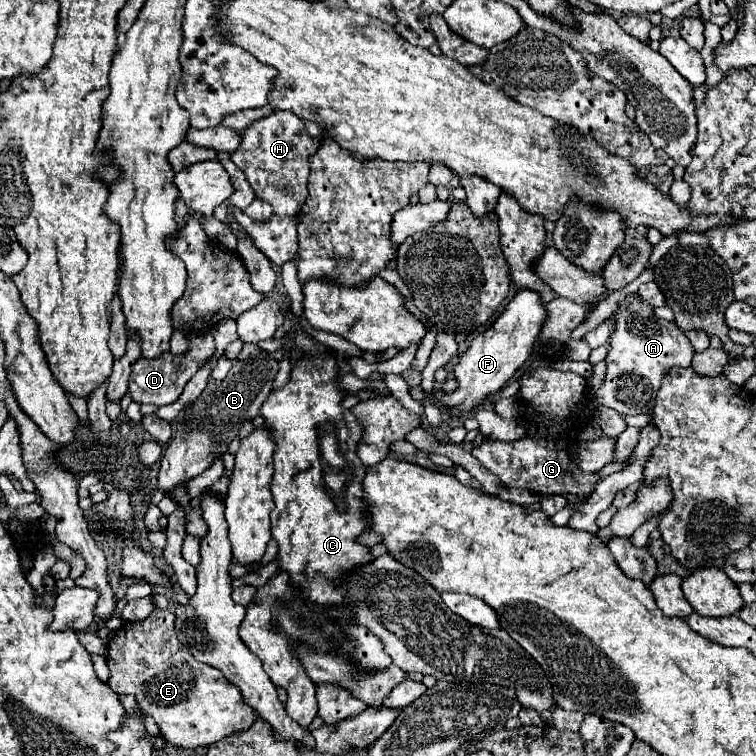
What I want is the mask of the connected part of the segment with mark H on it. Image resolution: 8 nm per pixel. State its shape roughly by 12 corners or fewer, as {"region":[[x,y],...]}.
{"region":[[274,111],[232,161],[276,215],[298,215],[318,139]]}

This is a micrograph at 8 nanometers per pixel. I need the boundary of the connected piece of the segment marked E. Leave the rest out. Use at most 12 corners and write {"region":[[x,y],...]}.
{"region":[[168,609],[106,645],[108,685],[168,743],[208,747],[256,719],[194,661]]}

